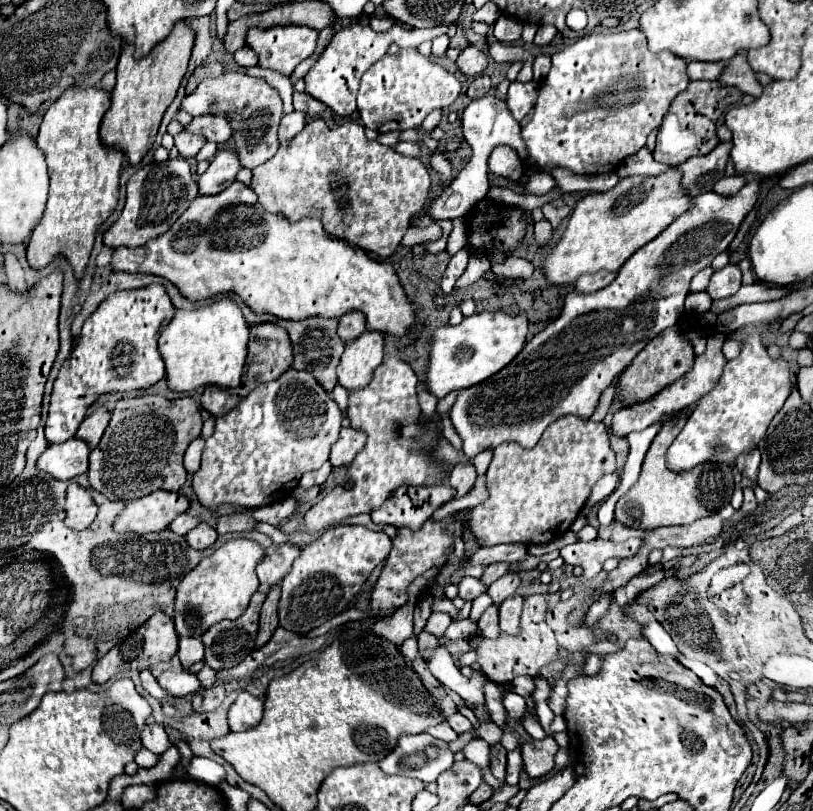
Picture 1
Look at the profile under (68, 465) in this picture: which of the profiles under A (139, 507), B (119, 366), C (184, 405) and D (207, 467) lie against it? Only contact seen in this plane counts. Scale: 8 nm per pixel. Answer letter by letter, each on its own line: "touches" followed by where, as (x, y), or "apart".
A: apart
B: touches (63, 441)
C: touches (88, 457)
D: apart

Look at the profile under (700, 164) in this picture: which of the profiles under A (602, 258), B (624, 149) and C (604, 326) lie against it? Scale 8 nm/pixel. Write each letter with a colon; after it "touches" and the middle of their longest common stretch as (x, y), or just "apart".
A: touches (682, 184)
B: apart
C: touches (703, 193)

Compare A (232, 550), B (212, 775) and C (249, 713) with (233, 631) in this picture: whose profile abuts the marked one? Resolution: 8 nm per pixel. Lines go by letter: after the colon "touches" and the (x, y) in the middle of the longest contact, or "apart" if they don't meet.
A: touches (231, 619)
B: apart
C: apart

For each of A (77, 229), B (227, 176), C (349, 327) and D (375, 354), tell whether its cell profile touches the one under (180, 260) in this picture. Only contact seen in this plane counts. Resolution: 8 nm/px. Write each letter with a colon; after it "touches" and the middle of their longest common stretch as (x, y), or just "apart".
A: apart
B: touches (220, 192)
C: touches (356, 311)
D: touches (375, 331)

